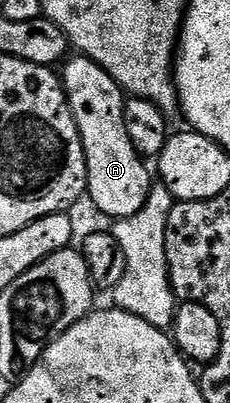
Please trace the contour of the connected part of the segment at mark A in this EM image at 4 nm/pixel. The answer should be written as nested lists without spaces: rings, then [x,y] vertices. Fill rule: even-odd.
[[[74,54],[61,65],[60,79],[62,89],[66,92],[66,100],[74,115],[74,121],[78,127],[78,133],[84,146],[86,155],[86,187],[88,200],[95,204],[104,215],[110,216],[111,221],[123,220],[132,214],[136,214],[144,206],[152,187],[150,172],[146,169],[147,161],[132,146],[132,138],[128,138],[128,126],[124,126],[124,106],[126,100],[121,88],[118,87],[110,75],[108,75],[95,60],[89,60],[87,56]]]

